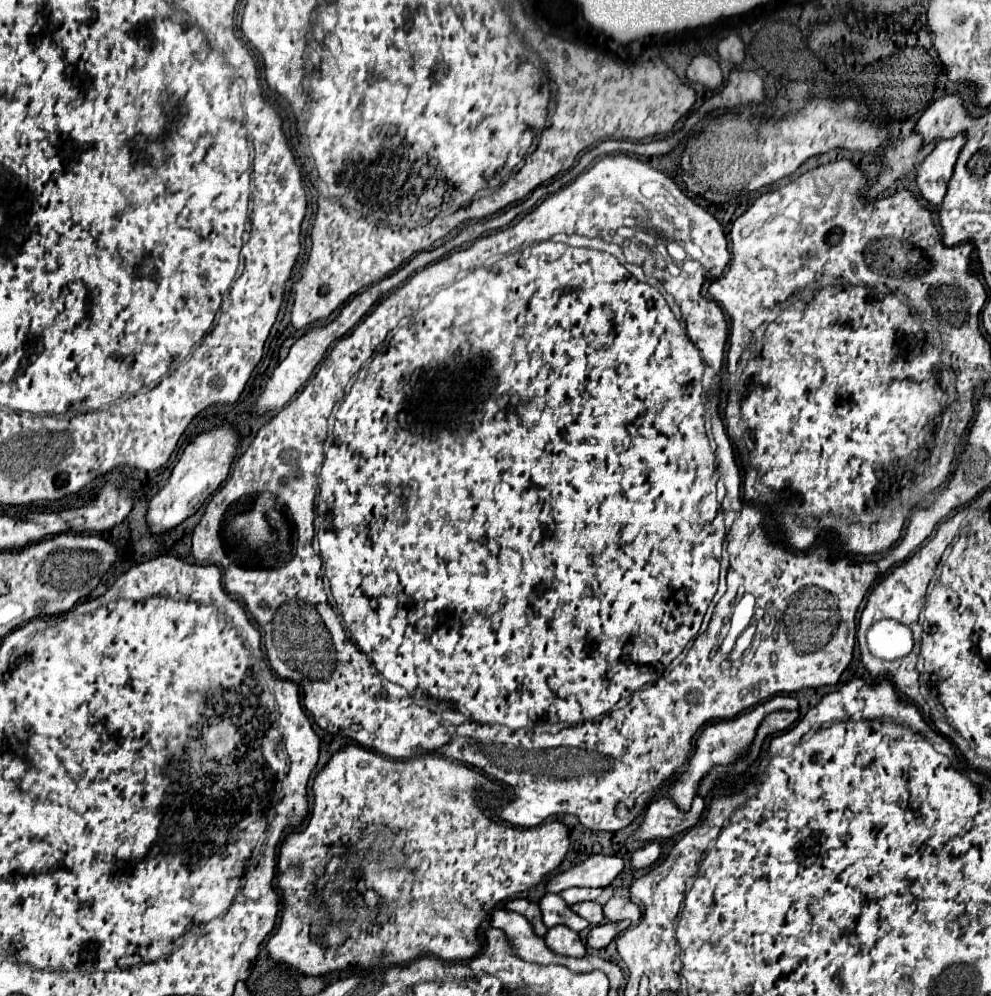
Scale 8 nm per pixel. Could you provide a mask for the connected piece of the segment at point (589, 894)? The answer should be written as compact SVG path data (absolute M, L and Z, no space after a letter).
M568 888L564 892L560 892L562 900L566 904L576 904L576 902L584 902L584 900L596 900L602 894L604 888Z

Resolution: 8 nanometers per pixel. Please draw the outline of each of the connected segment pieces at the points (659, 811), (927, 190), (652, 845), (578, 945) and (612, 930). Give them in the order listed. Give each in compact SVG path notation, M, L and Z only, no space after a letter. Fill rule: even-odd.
M696 796L688 812L680 810L670 798L660 798L652 802L644 814L644 822L632 836L634 840L668 840L678 832L684 832L700 822L700 816L706 810L702 796Z
M960 132L954 138L938 142L936 148L926 156L926 160L914 170L918 190L928 202L938 206L944 200L954 172L954 164L966 140L968 140L966 132Z
M648 842L646 846L642 846L640 850L636 850L632 854L630 866L632 868L648 868L654 862L658 862L662 856L662 844L660 842Z
M554 926L548 930L548 934L544 936L548 948L556 954L562 954L562 956L576 956L576 958L582 958L586 954L586 946L582 944L580 936L570 930L568 926Z
M630 920L624 922L604 922L590 930L588 934L588 946L592 948L606 948L620 932L624 932L630 926Z

